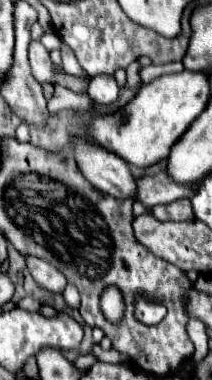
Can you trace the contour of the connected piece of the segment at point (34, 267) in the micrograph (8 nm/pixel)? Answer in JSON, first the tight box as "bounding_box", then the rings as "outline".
{"bounding_box":[25,256,65,292],"outline":[[[25,256],[27,260],[27,268],[31,272],[31,276],[37,280],[37,284],[49,292],[63,292],[65,290],[65,276],[53,268],[49,262],[37,258],[37,256]]]}

